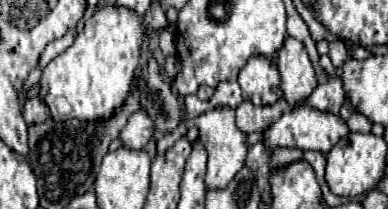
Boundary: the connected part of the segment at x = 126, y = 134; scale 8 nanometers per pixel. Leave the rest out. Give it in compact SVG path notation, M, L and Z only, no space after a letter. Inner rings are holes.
M137 111L129 117L125 129L121 131L121 141L129 149L143 149L153 135L153 119L145 111Z

